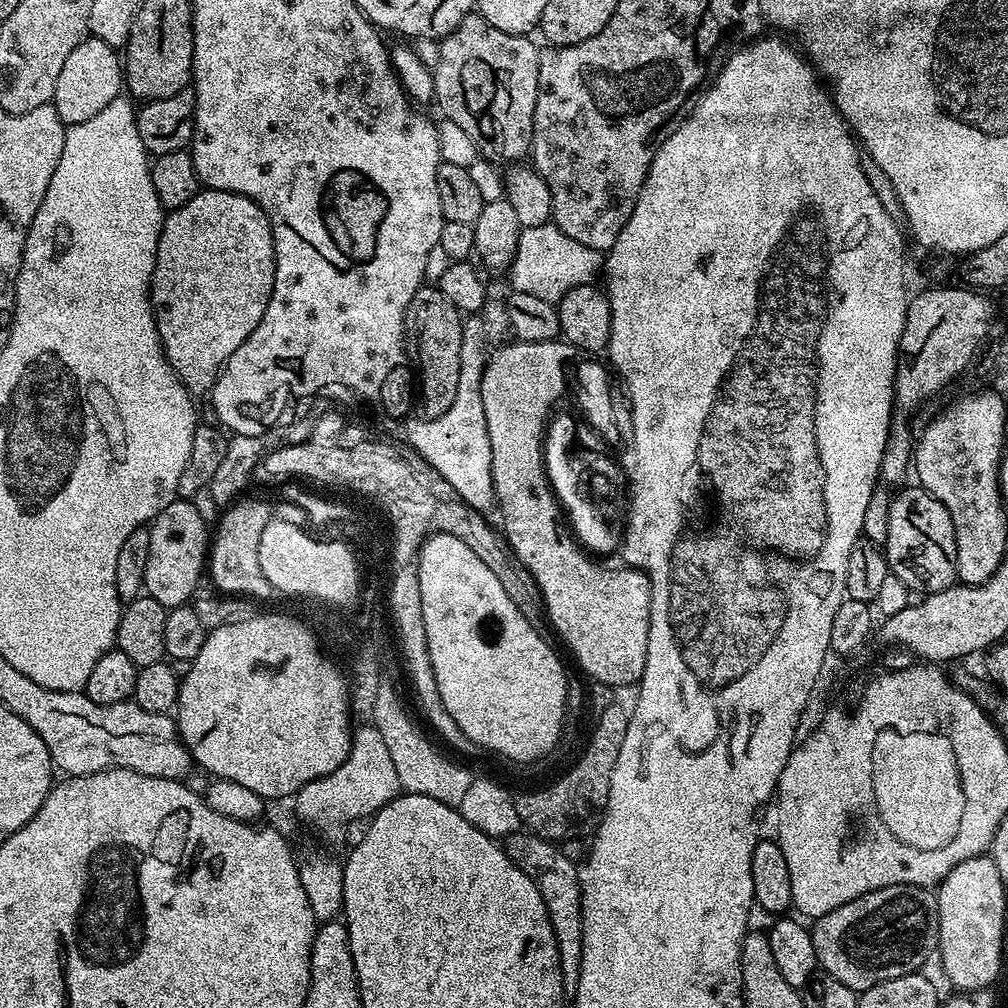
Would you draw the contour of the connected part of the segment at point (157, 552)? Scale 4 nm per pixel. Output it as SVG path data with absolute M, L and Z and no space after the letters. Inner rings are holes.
M177 498L165 506L155 520L151 521L150 558L146 558L144 592L156 599L163 608L178 608L187 605L197 595L196 587L200 584L200 575L206 572L206 557L210 552L210 528L204 525L204 516L195 508L195 503L184 498Z

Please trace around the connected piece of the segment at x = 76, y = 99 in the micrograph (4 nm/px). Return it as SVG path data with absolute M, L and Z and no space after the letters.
M93 36L85 37L82 43L74 48L73 53L66 58L65 65L58 76L58 86L54 94L54 102L61 117L68 117L71 123L77 124L92 118L113 101L114 97L121 95L123 89L123 63L117 49L109 46L108 43L102 42Z

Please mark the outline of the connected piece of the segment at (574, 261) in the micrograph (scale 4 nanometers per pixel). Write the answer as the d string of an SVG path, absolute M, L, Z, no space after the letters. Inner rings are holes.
M549 222L521 229L515 258L510 265L511 287L515 292L531 294L534 298L556 304L575 286L593 283L603 266L603 253L575 241L556 224Z

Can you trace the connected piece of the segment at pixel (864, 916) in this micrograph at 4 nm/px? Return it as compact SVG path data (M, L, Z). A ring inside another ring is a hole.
M909 884L879 888L862 894L862 898L854 898L830 910L830 914L819 917L813 924L816 925L811 925L810 931L814 942L814 954L823 975L838 978L838 982L850 986L850 990L858 994L870 986L878 986L878 982L886 982L890 978L902 978L911 972L920 972L923 964L931 956L933 959L940 942L936 892Z

